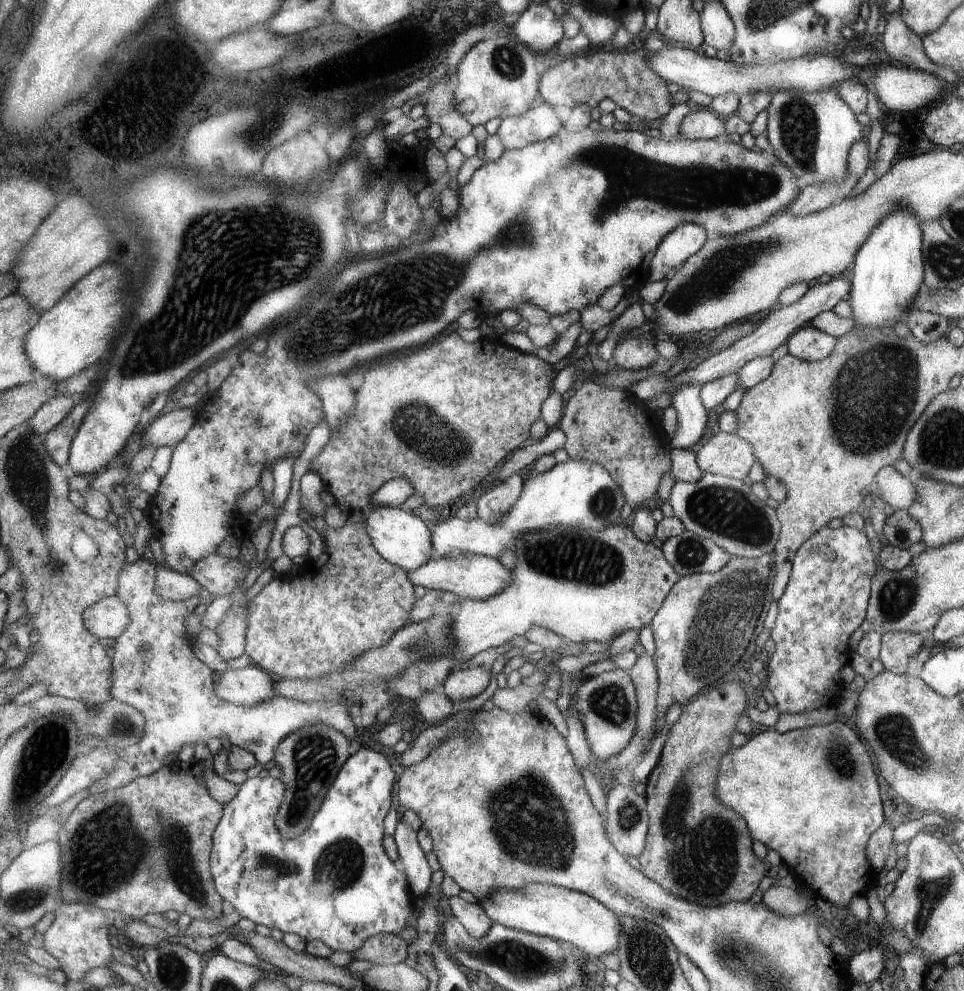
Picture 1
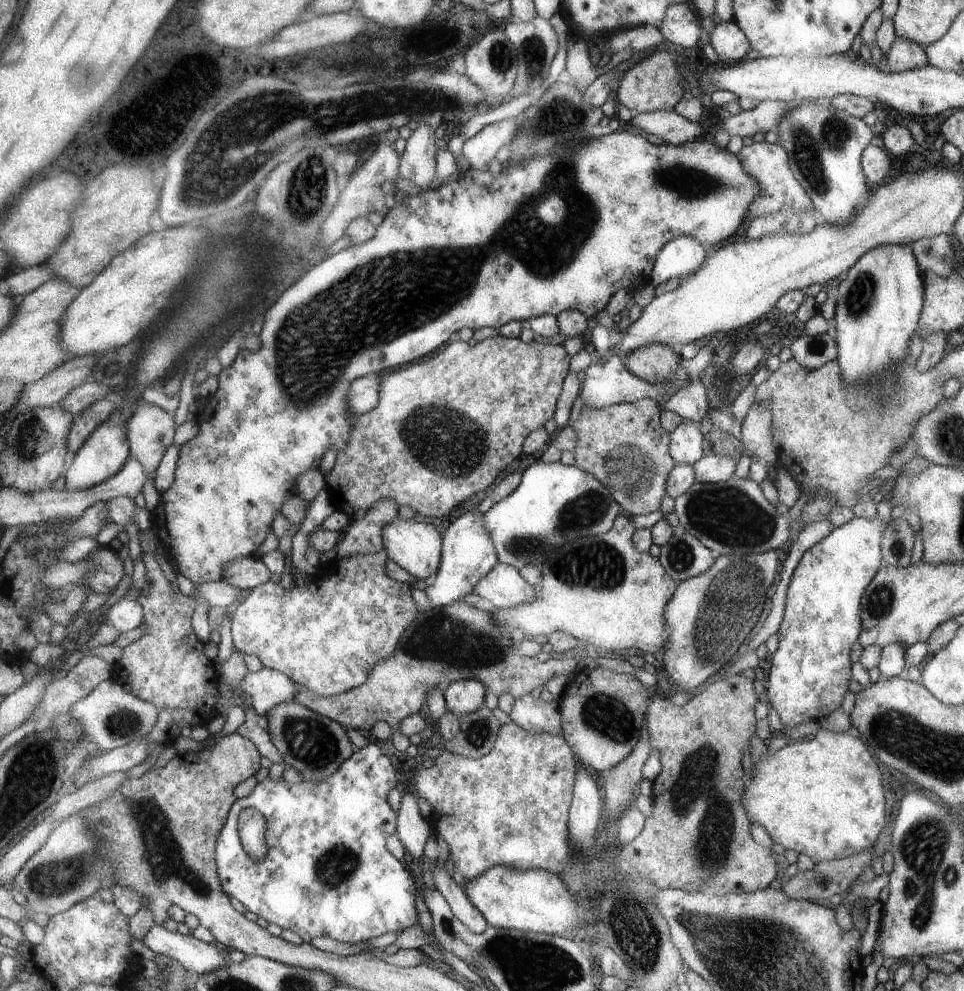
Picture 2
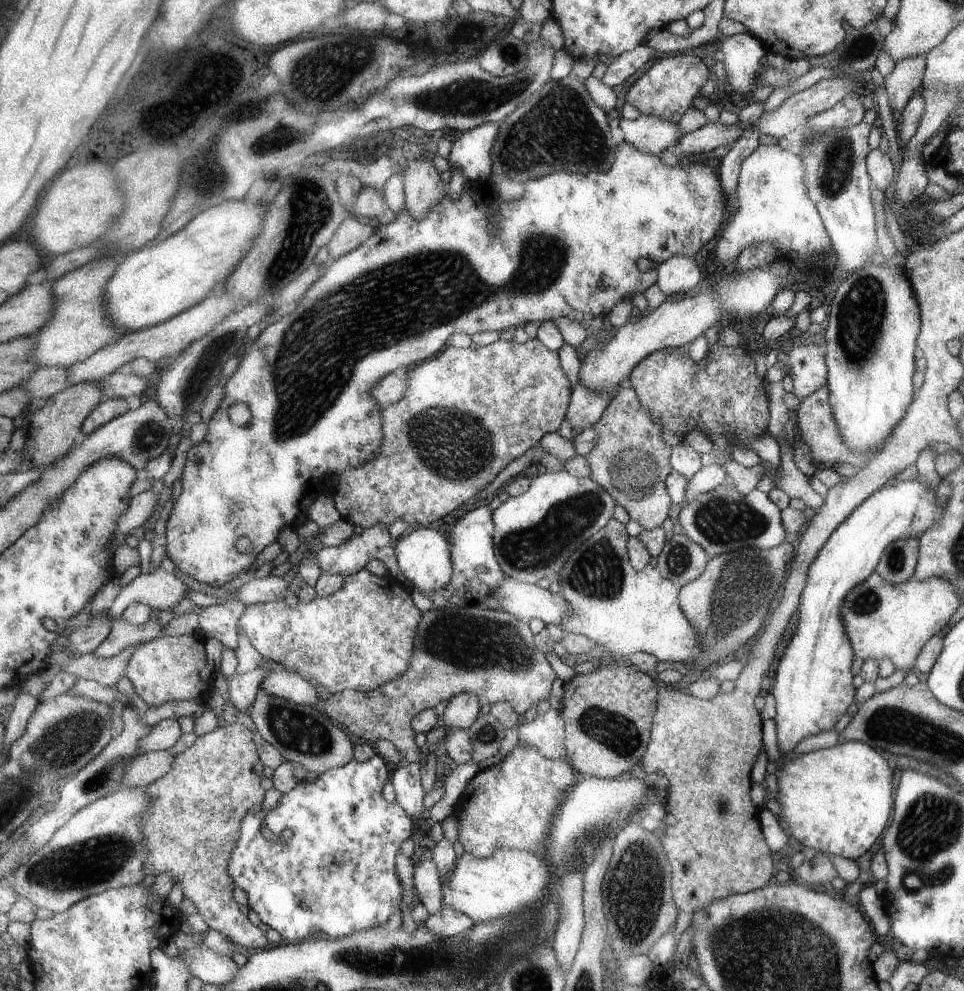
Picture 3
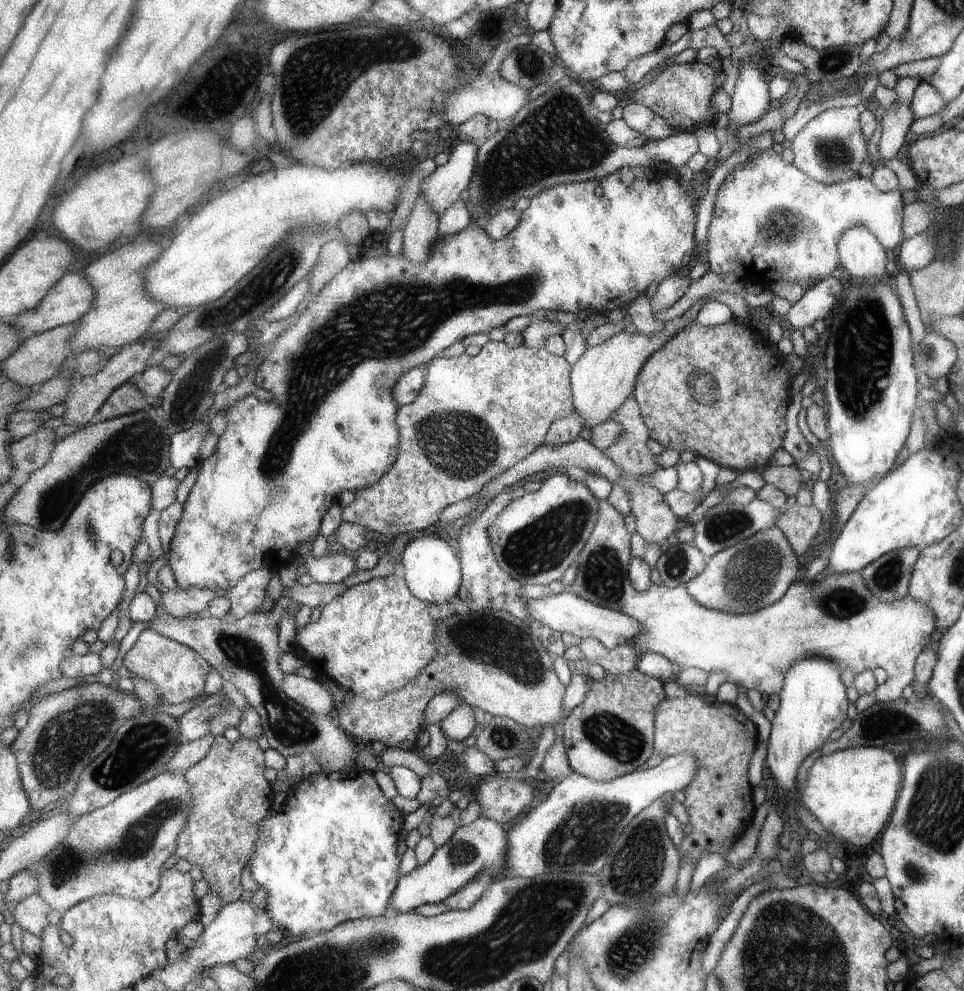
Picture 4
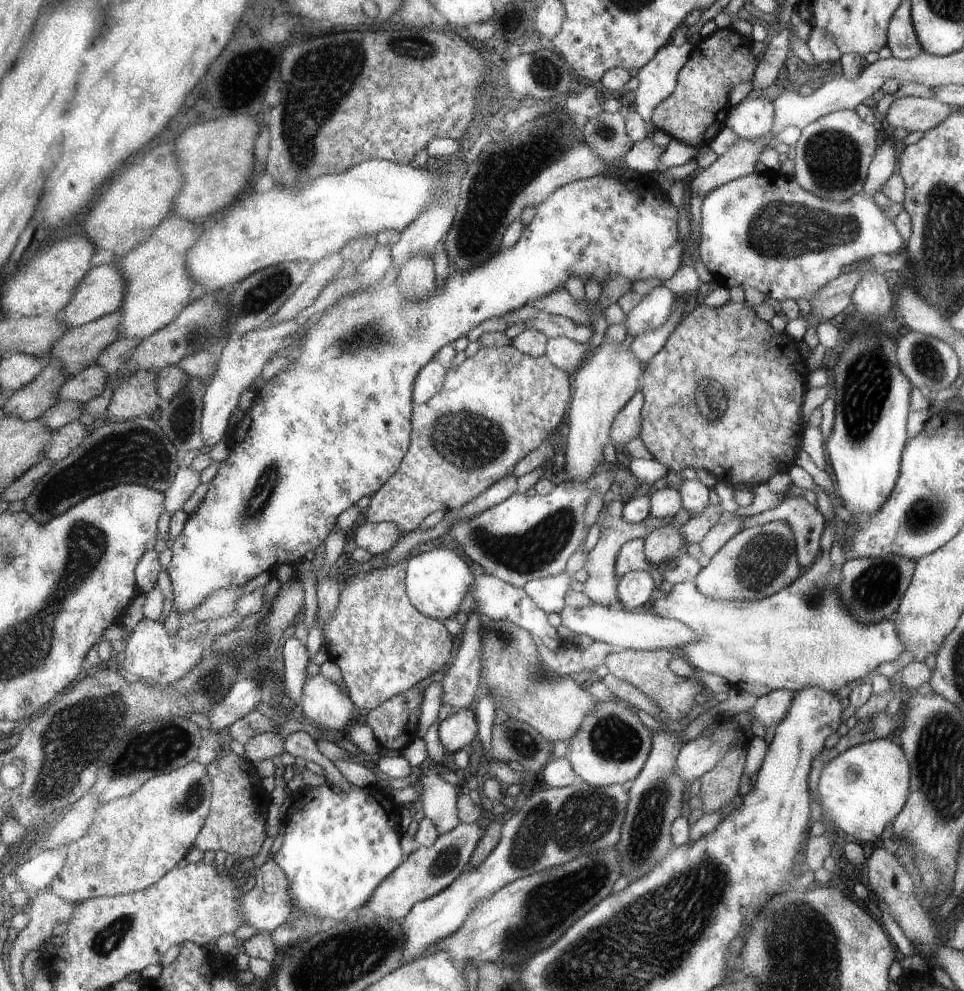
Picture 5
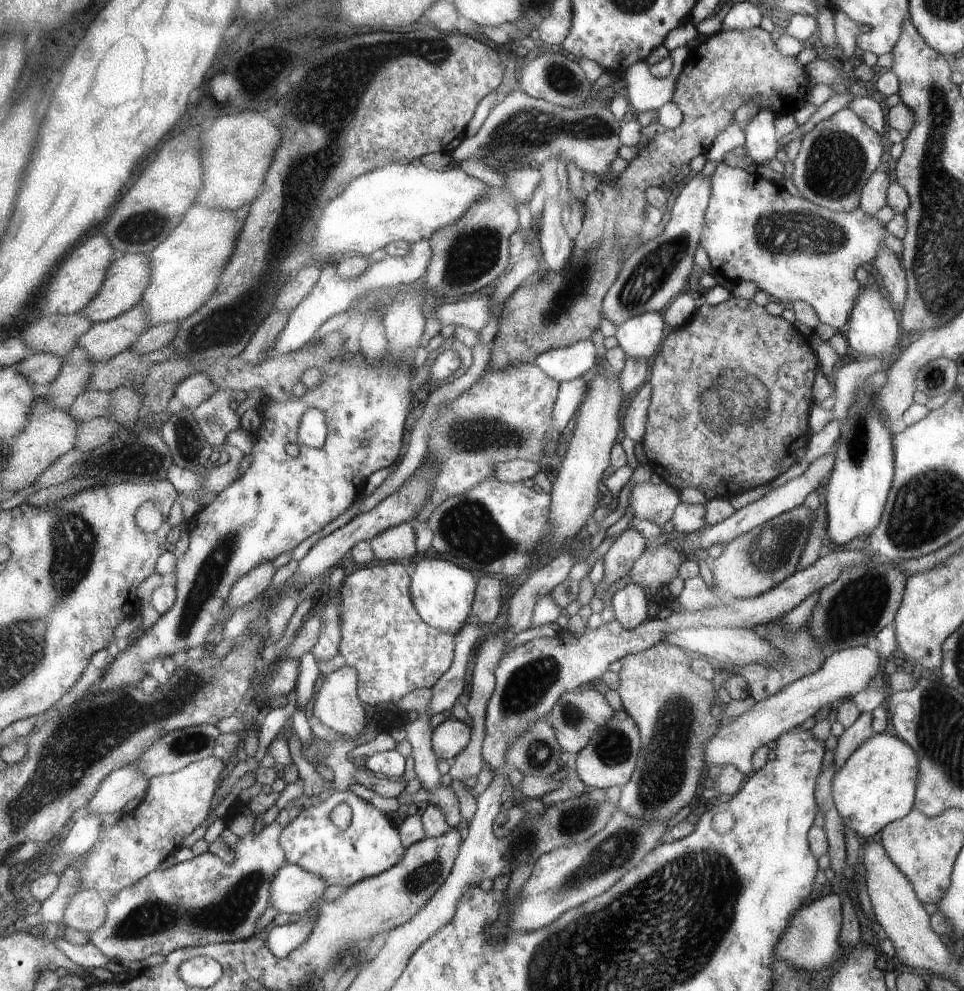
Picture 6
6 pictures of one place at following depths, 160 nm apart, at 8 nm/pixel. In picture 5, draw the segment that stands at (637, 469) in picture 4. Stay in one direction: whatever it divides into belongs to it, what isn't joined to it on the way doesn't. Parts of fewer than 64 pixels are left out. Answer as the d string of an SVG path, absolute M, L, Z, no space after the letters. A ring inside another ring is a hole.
M663 526L651 529L644 538L646 558L657 569L663 560L677 556L675 552L681 548L681 536L675 527Z

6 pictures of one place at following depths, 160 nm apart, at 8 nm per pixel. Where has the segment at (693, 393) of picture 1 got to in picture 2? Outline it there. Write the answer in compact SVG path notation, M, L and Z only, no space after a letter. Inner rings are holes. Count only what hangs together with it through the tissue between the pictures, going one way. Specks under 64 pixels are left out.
M682 419L680 424L669 434L671 437L669 453L675 464L683 463L692 466L703 456L701 453L702 435L693 422Z

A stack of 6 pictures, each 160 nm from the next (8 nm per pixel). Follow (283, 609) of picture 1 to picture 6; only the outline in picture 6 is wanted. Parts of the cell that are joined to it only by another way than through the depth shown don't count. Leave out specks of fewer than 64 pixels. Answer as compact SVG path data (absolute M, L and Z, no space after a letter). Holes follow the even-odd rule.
M387 564L385 566L372 566L370 568L363 567L349 575L341 587L341 599L340 605L343 607L342 612L342 641L340 644L340 654L345 658L347 665L354 666L358 671L359 677L359 696L360 699L365 702L365 704L370 704L375 706L376 704L386 703L385 711L389 710L396 711L396 706L402 708L402 702L405 697L408 696L410 692L414 690L421 689L423 687L432 687L437 684L437 681L451 668L454 661L455 651L456 651L456 636L451 633L446 633L445 631L440 631L439 629L433 628L428 625L427 622L421 618L419 611L414 603L414 598L412 597L411 585L412 585L412 566L404 565L394 565Z

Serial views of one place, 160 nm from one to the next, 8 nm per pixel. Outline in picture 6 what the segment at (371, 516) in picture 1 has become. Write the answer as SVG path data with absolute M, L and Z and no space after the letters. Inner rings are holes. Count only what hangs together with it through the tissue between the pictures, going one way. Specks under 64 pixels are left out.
M423 558L412 571L411 592L421 618L433 628L456 636L471 613L479 578L474 580L471 571L445 562L443 558Z

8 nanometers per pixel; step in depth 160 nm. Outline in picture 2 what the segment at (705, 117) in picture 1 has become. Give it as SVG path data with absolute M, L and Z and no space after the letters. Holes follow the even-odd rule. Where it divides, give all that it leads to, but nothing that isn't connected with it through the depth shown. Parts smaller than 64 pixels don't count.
M656 110L636 113L627 122L631 128L639 128L643 132L655 134L670 145L680 145L693 141L701 134L697 121L692 122L673 110Z

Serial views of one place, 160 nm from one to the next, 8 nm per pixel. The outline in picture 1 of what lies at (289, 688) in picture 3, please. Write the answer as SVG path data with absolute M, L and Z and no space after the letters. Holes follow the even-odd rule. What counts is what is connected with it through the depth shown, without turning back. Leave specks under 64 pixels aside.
M257 664L242 669L228 669L217 673L216 693L236 705L254 707L263 704L276 694L275 676Z

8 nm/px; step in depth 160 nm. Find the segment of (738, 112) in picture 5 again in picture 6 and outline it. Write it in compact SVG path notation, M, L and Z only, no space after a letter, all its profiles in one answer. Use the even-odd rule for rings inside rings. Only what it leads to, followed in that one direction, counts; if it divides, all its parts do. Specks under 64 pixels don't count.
M759 108L742 130L745 140L743 147L754 167L764 165L763 162L773 158L780 148L777 145L779 134L774 129L776 116L770 110Z

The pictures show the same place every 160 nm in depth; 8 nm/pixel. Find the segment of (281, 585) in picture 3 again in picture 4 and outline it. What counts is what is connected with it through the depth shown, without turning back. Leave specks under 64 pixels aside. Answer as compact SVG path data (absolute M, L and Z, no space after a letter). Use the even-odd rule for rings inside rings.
M295 583L294 586L285 588L281 592L280 598L291 598L291 600L299 602L301 605L305 605L309 608L322 608L324 609L327 604L330 604L343 592L347 592L349 588L340 583L322 584L314 583L309 587L305 587L303 584Z

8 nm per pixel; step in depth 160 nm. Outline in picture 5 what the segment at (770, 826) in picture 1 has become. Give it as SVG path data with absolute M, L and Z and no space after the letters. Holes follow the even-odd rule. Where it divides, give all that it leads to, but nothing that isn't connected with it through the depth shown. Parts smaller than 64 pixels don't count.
M886 738L875 739L866 743L852 746L830 760L818 780L819 806L823 807L841 832L852 836L857 842L871 842L885 826L894 820L901 812L906 798L910 792L910 763L903 750L899 750L895 744L891 744Z

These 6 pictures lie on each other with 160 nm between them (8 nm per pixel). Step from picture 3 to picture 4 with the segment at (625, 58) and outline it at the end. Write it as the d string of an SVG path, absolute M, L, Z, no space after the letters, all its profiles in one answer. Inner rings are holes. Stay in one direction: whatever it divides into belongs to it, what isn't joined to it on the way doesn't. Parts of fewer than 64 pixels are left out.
M688 30L674 43L663 43L650 53L636 58L634 61L631 61L625 69L620 71L620 74L623 78L625 78L628 84L637 82L645 73L649 72L652 68L657 67L658 64L661 64L665 58L669 58L675 53L678 53L680 50L687 48L690 41L691 32L693 32L693 30Z

